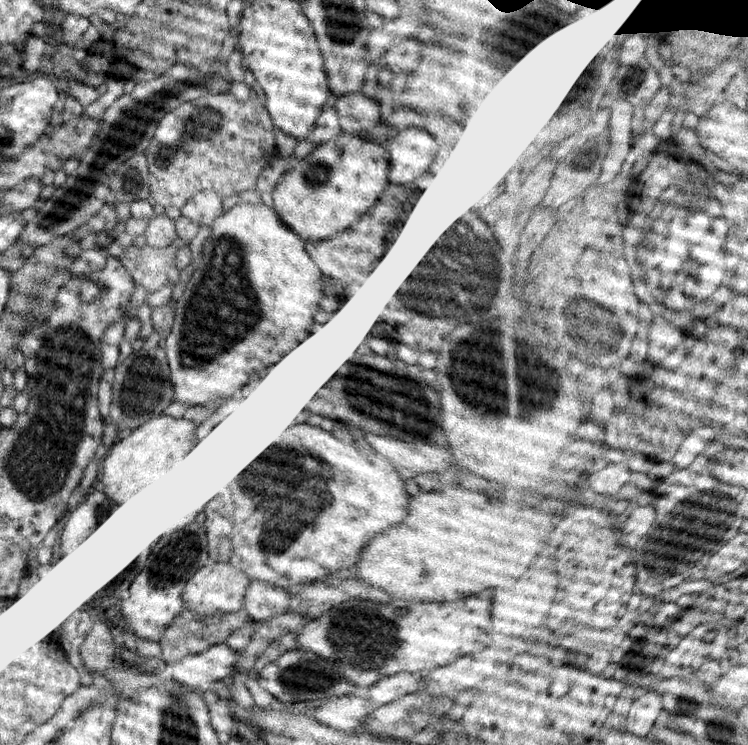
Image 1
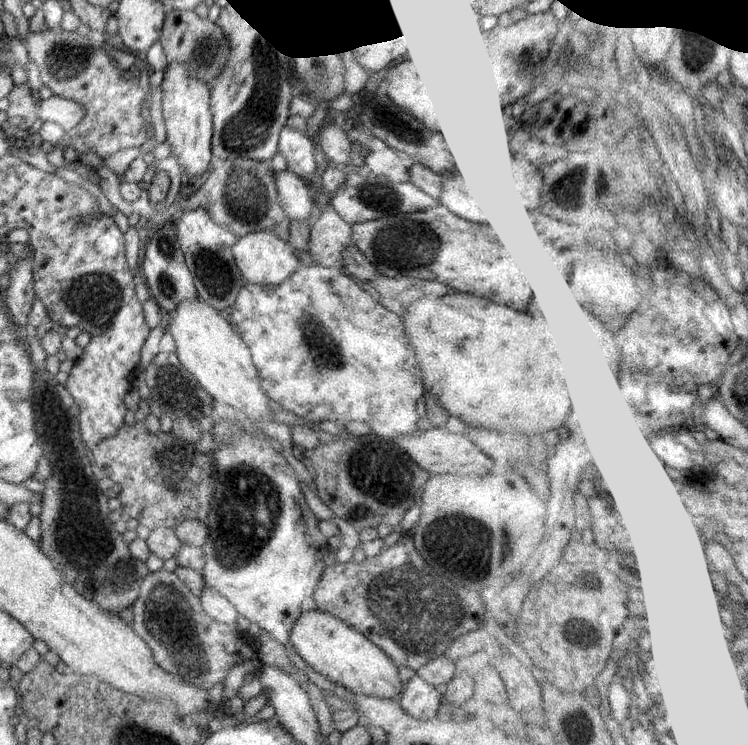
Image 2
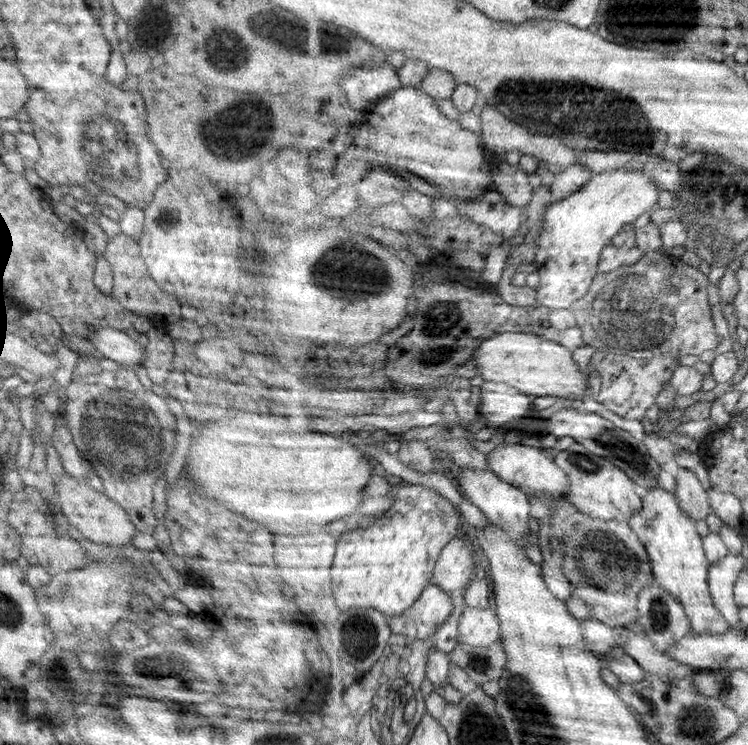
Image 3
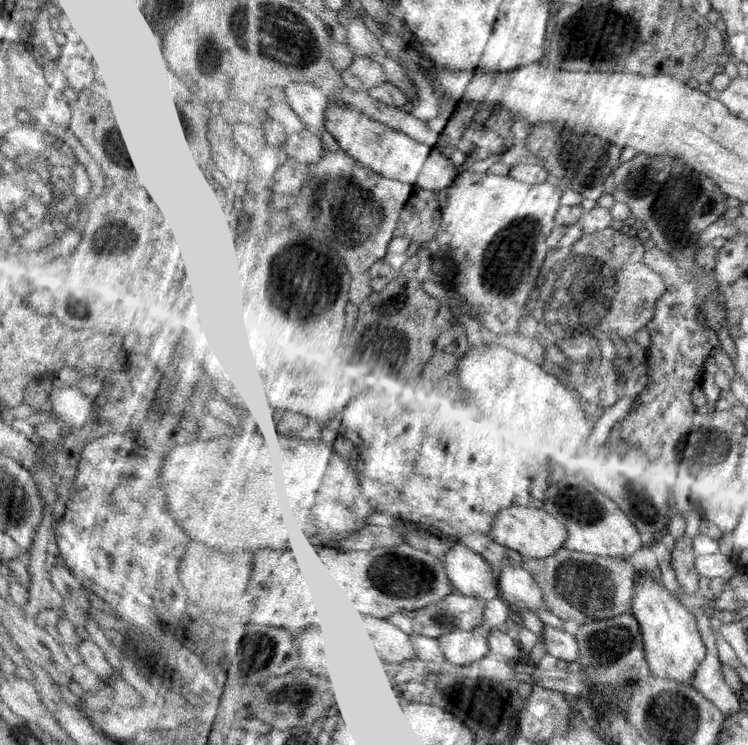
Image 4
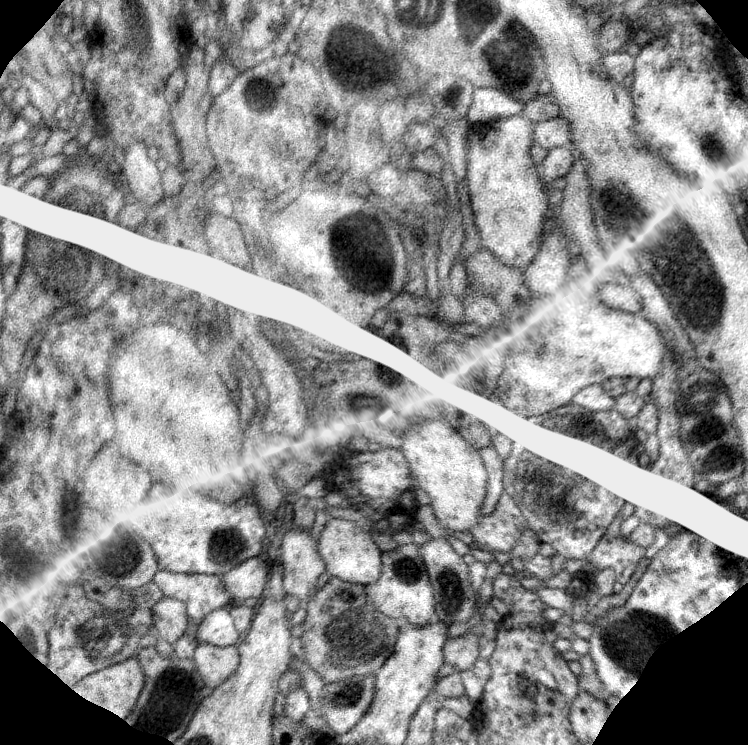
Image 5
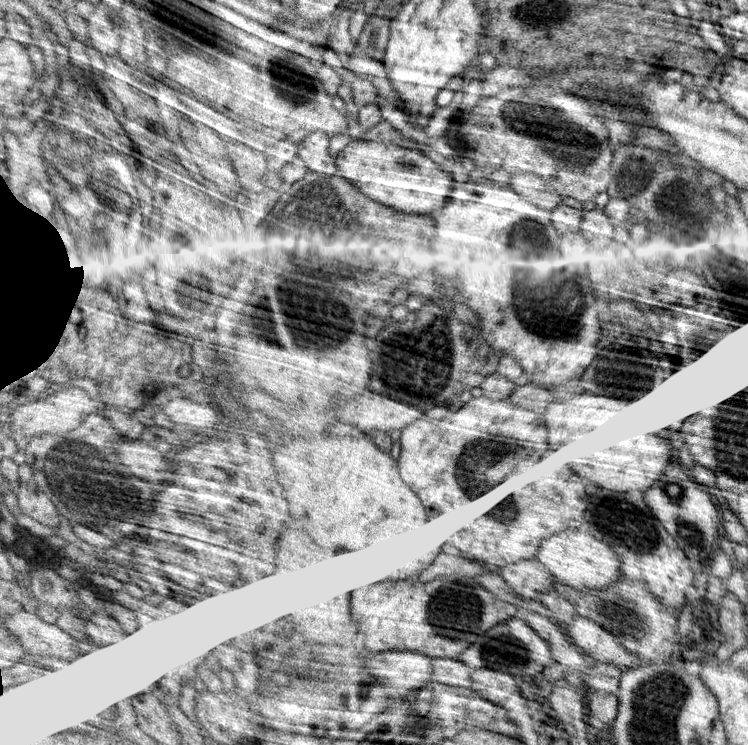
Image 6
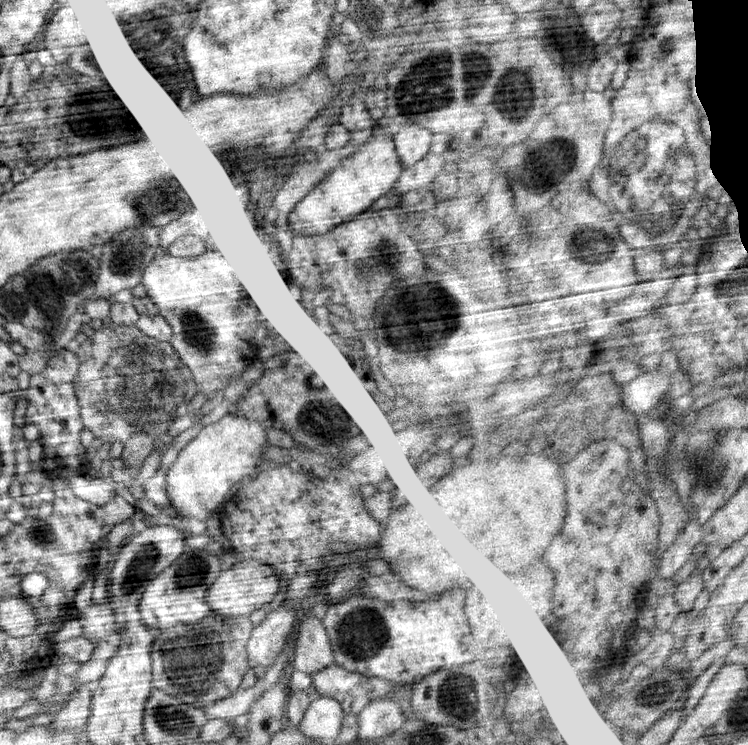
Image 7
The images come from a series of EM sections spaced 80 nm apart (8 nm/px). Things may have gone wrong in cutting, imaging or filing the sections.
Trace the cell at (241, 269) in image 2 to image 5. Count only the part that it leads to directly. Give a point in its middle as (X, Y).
(352, 559)

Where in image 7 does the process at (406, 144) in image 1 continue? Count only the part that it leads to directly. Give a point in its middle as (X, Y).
(411, 144)

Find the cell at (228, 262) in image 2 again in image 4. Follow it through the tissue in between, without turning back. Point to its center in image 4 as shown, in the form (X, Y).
(597, 526)

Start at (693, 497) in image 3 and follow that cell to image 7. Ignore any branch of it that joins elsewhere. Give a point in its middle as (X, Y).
(96, 624)

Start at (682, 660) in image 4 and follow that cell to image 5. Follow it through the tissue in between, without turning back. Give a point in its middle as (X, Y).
(405, 681)

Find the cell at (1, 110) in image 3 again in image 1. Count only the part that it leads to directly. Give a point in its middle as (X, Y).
(727, 132)

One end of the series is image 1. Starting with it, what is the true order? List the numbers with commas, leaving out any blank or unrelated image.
1, 6, 2, 4, 7, 5, 3

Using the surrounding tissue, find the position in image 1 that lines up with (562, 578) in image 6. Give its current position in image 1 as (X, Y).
(242, 602)

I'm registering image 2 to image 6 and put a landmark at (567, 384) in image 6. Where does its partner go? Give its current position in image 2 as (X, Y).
(230, 405)

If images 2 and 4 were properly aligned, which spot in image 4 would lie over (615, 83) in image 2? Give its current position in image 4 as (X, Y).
(219, 742)

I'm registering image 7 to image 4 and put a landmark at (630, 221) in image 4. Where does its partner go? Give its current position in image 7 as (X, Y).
(93, 314)

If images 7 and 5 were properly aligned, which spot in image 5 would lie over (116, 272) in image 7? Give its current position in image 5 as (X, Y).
(667, 364)

